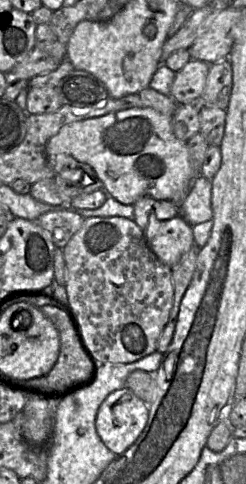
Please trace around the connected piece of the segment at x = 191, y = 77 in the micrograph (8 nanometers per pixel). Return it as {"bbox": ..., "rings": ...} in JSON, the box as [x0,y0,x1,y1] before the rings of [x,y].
{"bbox":[170,59,210,104],"rings":[[[191,59],[180,69],[173,80],[170,96],[178,104],[200,103],[210,65],[203,60]]]}

